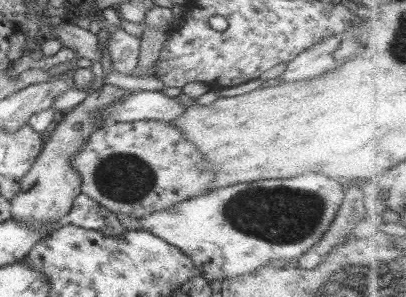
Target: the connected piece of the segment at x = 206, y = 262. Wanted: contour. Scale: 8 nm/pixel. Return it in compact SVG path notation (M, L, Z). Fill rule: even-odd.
M304 174L288 179L256 180L233 186L216 188L207 194L192 197L162 211L152 212L138 219L138 230L152 233L164 243L178 248L200 271L206 281L244 276L272 260L297 259L330 226L340 203L346 183L327 178L322 174Z

